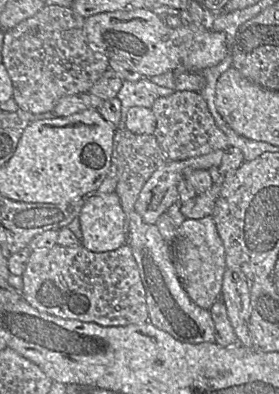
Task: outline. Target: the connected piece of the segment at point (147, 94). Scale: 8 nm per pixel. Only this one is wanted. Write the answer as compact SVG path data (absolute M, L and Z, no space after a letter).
M149 78L136 82L124 80L122 88L117 94L117 98L122 105L121 120L117 129L126 129L126 114L131 107L142 106L151 108L158 98L169 96L174 92L176 91L155 84Z

